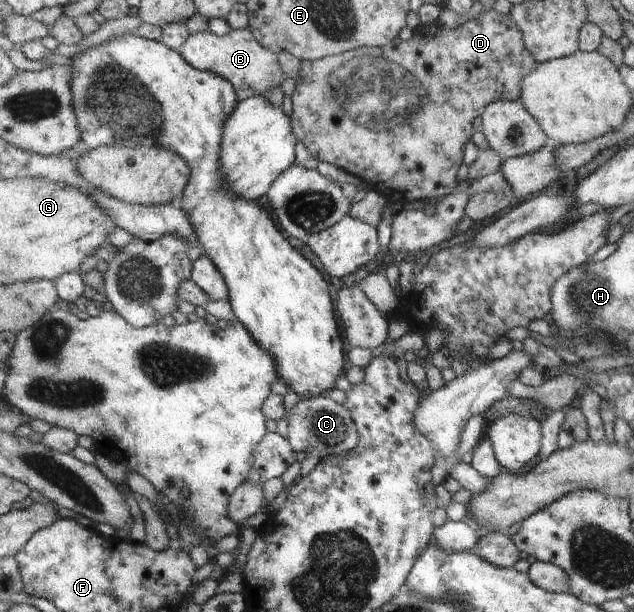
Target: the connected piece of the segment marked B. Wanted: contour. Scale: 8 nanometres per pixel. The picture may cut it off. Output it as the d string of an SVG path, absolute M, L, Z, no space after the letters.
M248 28L232 30L228 35L217 36L209 32L190 35L189 39L181 49L181 55L193 67L201 71L209 71L230 81L235 89L252 89L255 96L261 96L271 87L280 87L285 81L287 75L281 63L277 52L272 52L264 45L259 44L253 33Z

